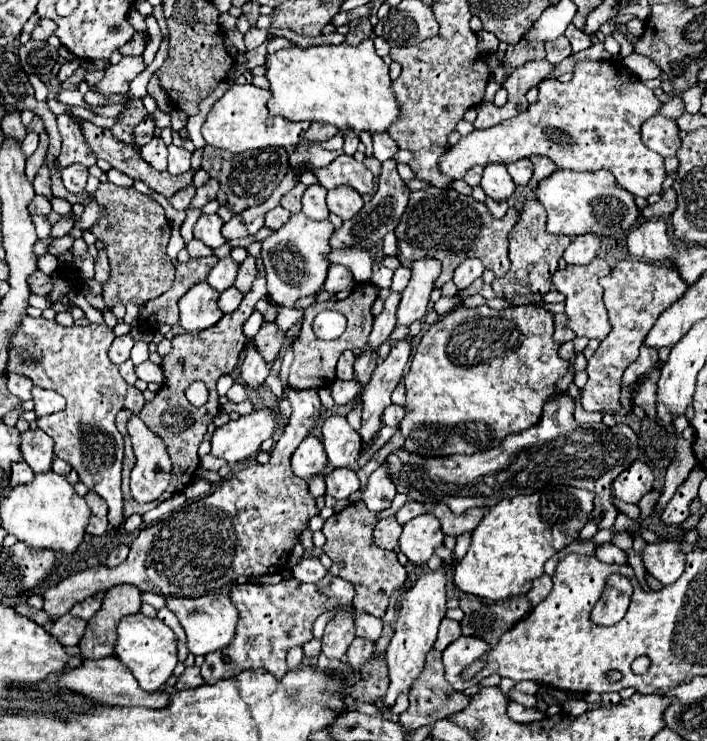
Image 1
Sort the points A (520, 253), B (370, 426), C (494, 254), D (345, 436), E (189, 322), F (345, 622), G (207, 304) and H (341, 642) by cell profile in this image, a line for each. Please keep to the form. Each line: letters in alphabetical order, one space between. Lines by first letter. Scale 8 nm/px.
A
B
C
D
E G
F H

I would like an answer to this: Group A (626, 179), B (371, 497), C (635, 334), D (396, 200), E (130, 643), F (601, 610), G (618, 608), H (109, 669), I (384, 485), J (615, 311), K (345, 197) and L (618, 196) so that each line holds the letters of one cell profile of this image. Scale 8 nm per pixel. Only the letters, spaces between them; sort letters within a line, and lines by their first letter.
A
B I
C J
D
E
F G
H
K
L

